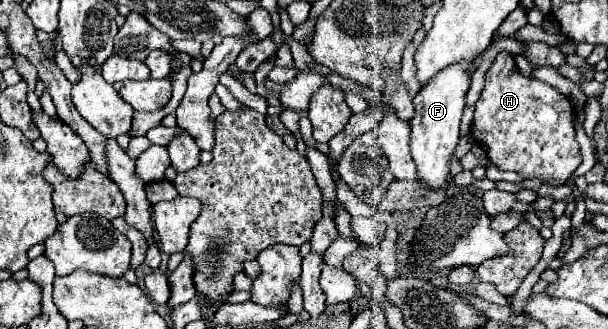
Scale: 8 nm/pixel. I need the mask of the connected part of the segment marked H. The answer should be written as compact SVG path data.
M500 52L488 72L484 74L486 84L480 94L480 100L474 106L474 122L472 122L472 138L478 144L484 144L488 150L490 162L500 170L514 170L524 174L526 178L538 178L542 182L564 184L570 174L580 166L582 154L576 142L574 119L576 112L572 100L560 94L554 86L540 82L536 78L526 78L518 72L514 56L510 52Z

